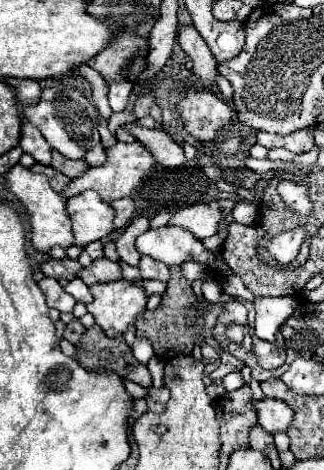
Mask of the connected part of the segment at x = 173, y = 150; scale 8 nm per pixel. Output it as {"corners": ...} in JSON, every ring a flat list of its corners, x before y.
{"corners":[[133,125,129,129,137,141,141,141,155,157,155,161,163,167,179,167,185,161,185,153,183,147,173,141,165,131,157,131,157,129,145,129,139,125]]}

